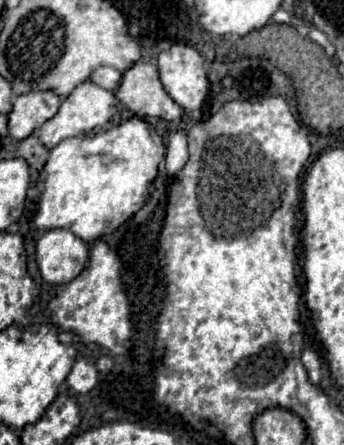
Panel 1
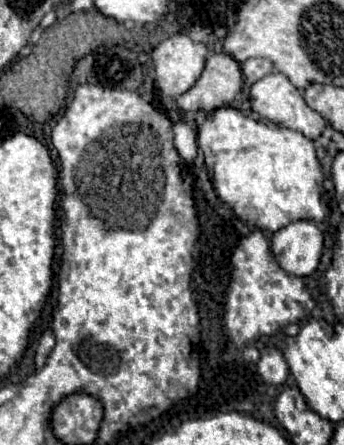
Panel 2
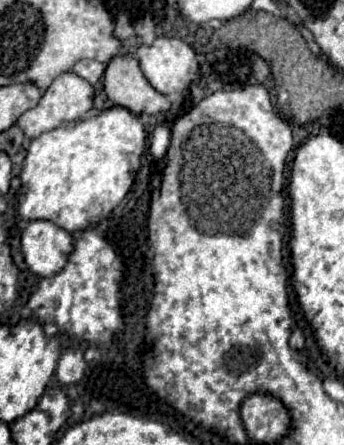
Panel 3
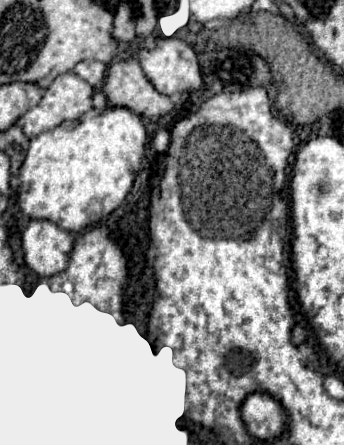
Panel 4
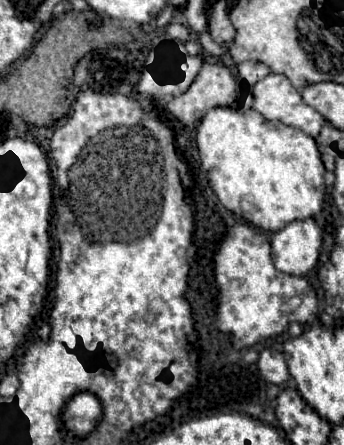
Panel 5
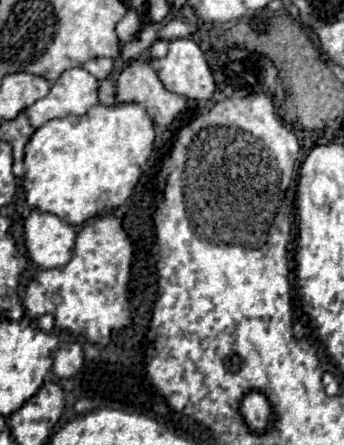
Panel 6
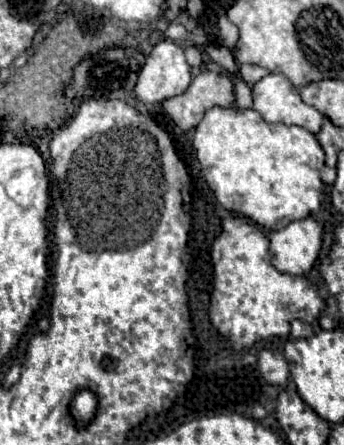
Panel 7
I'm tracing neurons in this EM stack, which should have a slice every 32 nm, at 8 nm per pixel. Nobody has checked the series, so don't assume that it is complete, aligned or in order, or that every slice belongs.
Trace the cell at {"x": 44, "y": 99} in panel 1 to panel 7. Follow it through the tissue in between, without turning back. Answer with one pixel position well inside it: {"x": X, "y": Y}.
{"x": 335, "y": 99}

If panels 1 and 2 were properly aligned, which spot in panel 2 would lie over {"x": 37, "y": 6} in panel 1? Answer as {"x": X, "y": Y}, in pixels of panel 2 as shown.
{"x": 329, "y": 0}

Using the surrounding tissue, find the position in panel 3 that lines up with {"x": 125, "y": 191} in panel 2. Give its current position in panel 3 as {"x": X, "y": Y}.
{"x": 218, "y": 191}

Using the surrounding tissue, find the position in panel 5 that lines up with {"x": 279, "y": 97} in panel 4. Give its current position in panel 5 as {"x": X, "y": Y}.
{"x": 64, "y": 97}

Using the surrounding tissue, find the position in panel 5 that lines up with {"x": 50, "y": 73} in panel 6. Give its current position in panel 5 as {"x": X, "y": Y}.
{"x": 301, "y": 80}

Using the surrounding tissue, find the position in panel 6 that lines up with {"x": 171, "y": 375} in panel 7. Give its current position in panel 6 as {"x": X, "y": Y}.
{"x": 169, "y": 372}

